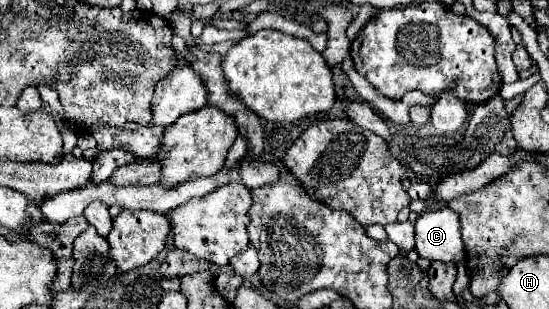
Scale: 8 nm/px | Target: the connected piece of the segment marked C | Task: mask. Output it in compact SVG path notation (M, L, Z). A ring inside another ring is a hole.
M429 210L415 222L415 252L427 260L463 262L459 216L453 210Z

